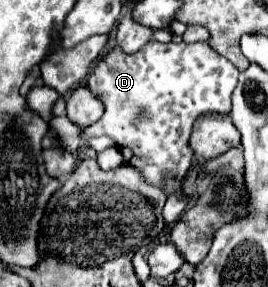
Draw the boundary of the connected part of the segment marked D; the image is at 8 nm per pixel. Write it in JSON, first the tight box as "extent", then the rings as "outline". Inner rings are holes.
{"extent":[72,42,239,188],"outline":[[[147,42],[135,54],[125,54],[121,52],[121,48],[115,48],[95,66],[95,70],[87,80],[89,90],[103,102],[105,112],[95,124],[83,130],[81,134],[83,144],[72,154],[76,160],[79,160],[79,154],[89,148],[87,146],[89,138],[109,136],[115,140],[121,154],[125,156],[125,164],[141,170],[141,174],[147,178],[149,184],[155,184],[159,188],[165,188],[165,186],[179,188],[193,162],[193,150],[189,148],[193,122],[197,120],[197,116],[205,112],[229,114],[231,94],[233,94],[233,88],[237,86],[237,76],[239,76],[239,70],[229,60],[213,52],[213,48],[209,48],[207,42],[195,42],[195,44]]]}

